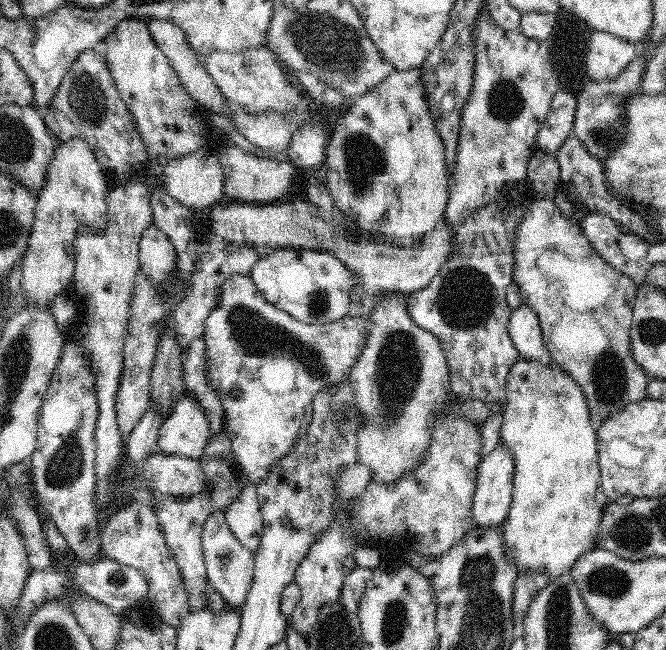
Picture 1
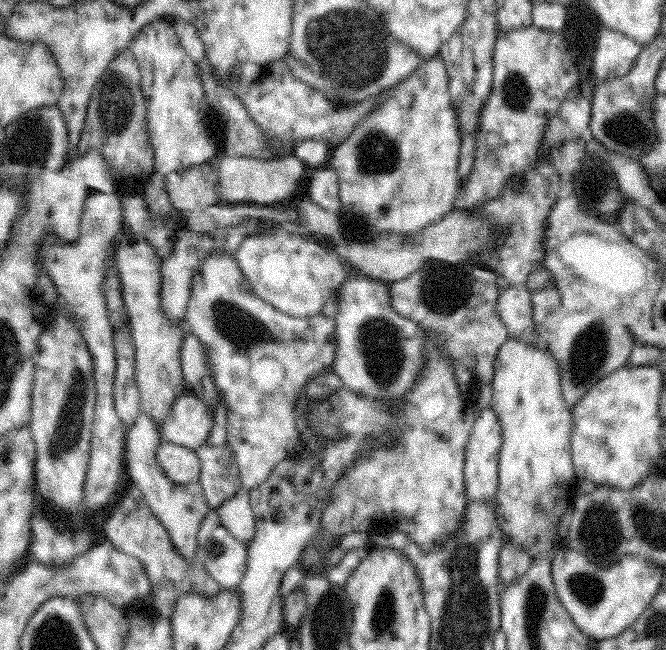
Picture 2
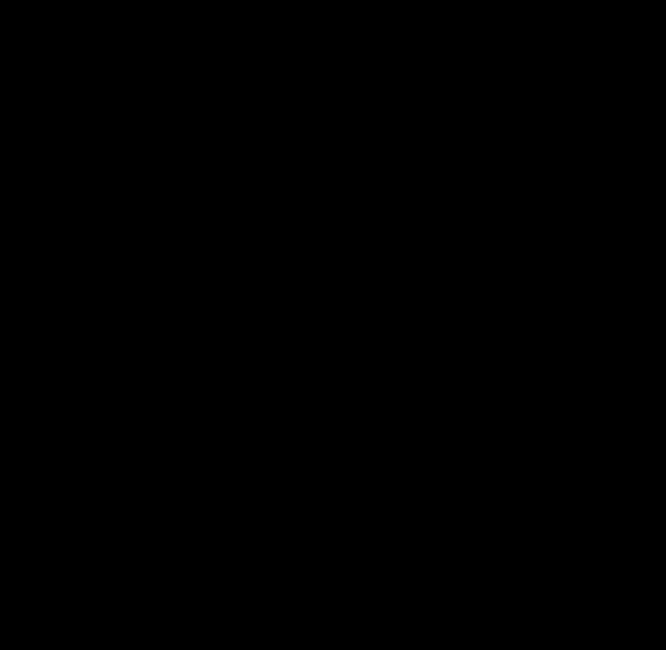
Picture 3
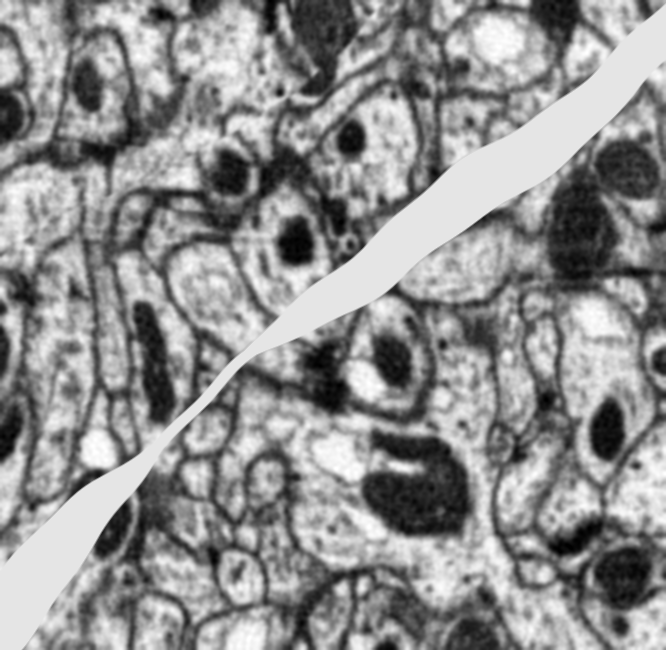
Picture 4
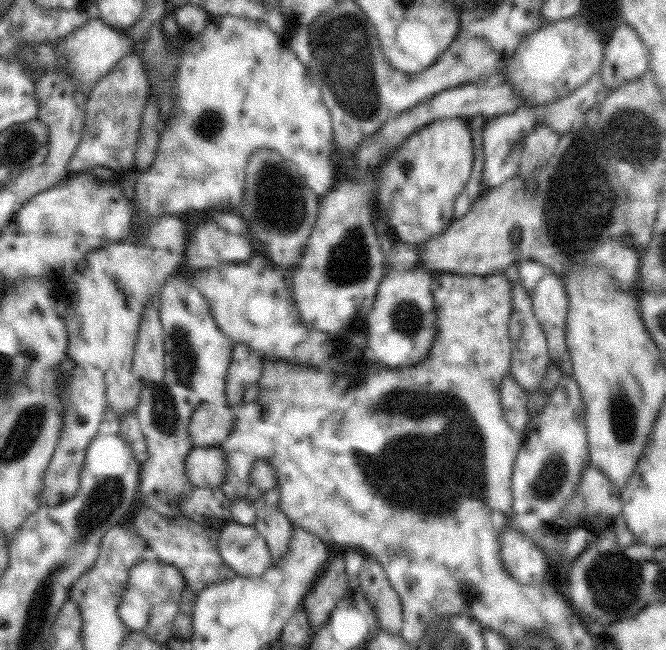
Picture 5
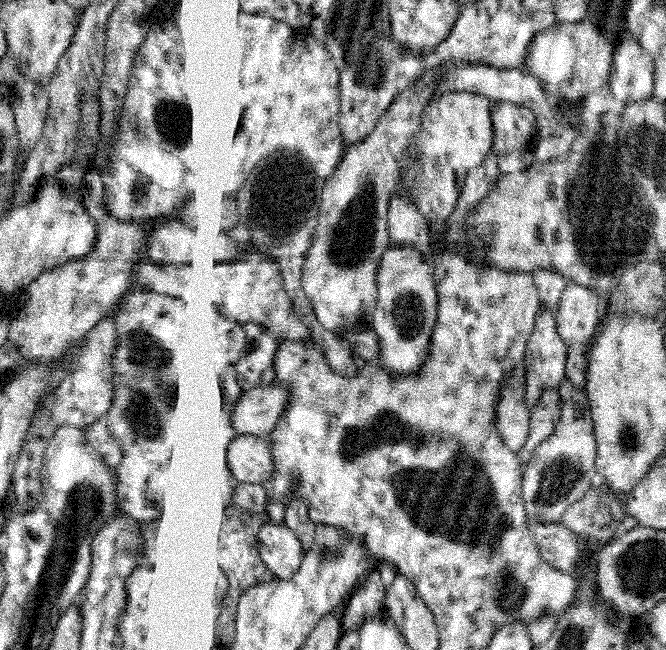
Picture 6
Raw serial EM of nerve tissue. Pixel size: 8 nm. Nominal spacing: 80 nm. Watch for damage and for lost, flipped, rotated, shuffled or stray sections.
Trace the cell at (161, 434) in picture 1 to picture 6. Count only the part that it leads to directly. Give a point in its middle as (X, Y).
(259, 406)

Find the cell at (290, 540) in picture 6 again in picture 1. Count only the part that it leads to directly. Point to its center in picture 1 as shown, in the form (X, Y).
(228, 568)

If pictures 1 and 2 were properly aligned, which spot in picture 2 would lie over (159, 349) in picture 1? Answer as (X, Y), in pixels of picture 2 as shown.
(143, 341)

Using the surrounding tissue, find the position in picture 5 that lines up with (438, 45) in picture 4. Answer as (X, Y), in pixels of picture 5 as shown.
(492, 75)

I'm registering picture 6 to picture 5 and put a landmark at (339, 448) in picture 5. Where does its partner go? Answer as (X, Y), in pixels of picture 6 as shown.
(372, 470)

